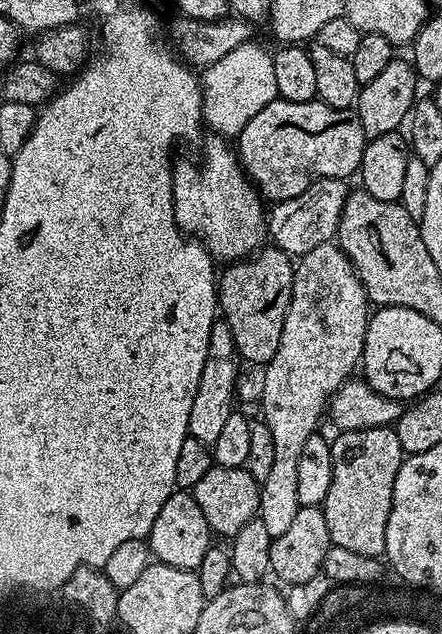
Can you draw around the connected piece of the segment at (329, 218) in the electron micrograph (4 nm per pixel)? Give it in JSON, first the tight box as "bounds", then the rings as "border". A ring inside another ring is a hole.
{"bounds":[267,177,351,259],"border":[[[324,177],[311,183],[307,191],[295,195],[295,199],[276,202],[267,213],[267,233],[272,244],[294,259],[300,259],[307,251],[315,251],[315,247],[330,244],[336,238],[343,203],[351,191],[345,185],[348,184],[340,177]]]}

